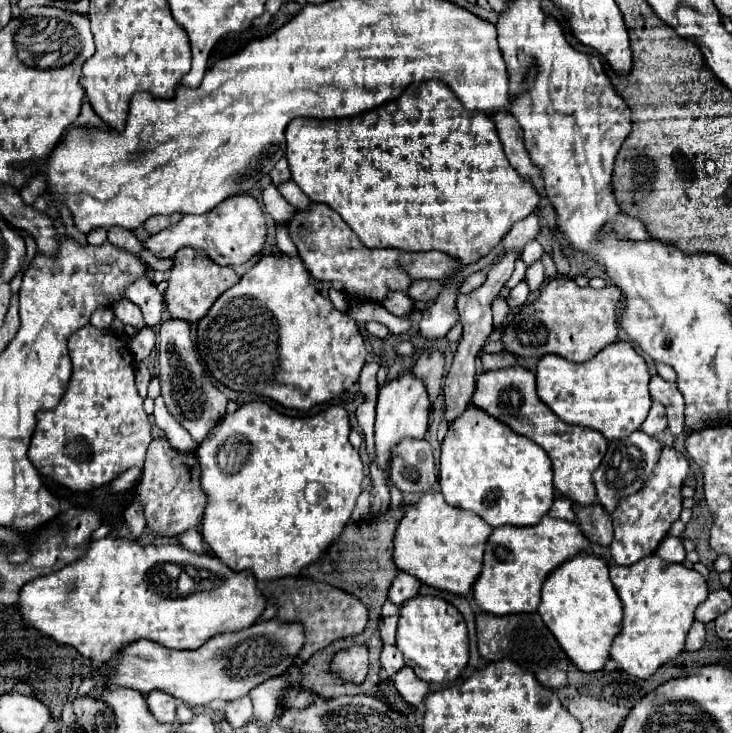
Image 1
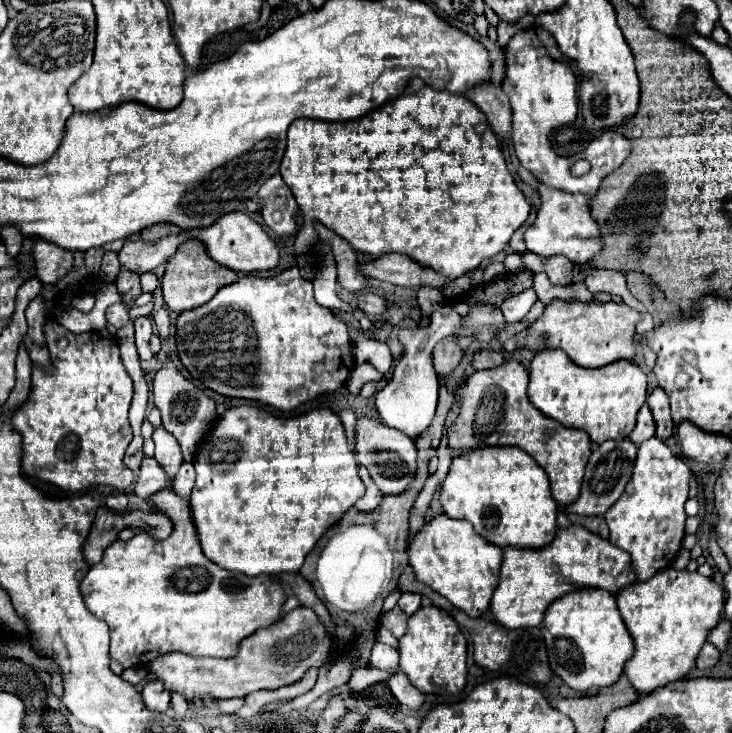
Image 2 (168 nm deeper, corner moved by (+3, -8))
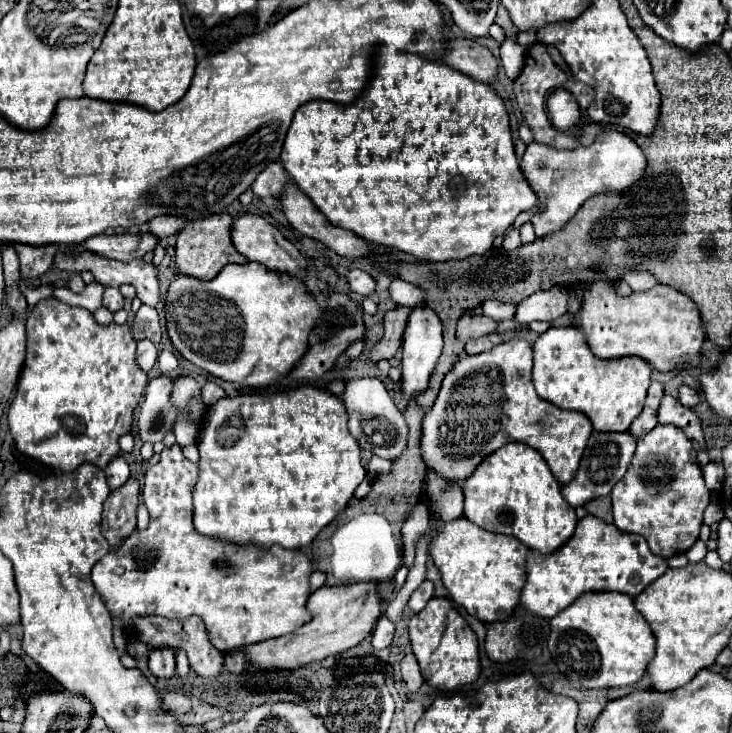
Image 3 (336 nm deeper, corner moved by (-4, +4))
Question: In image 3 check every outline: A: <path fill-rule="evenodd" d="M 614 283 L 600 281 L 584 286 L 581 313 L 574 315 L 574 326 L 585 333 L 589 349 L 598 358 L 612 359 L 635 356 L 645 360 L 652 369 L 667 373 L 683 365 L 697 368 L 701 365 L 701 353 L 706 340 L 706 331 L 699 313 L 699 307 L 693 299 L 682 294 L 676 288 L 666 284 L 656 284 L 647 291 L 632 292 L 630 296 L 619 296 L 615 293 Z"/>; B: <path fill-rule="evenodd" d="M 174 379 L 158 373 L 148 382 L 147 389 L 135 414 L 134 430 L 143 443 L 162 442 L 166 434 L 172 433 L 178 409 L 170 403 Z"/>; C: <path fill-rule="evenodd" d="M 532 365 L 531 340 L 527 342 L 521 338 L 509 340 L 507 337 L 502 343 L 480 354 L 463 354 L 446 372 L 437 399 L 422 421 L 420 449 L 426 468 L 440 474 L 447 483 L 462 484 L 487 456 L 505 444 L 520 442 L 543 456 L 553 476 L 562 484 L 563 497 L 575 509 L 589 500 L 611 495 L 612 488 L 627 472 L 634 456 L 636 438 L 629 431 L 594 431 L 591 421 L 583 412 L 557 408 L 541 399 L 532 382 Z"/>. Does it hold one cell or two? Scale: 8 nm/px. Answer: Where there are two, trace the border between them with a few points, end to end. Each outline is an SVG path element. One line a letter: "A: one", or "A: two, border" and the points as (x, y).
A: one
B: one
C: two, border (593, 430), (580, 455), (576, 471), (572, 478), (562, 485)

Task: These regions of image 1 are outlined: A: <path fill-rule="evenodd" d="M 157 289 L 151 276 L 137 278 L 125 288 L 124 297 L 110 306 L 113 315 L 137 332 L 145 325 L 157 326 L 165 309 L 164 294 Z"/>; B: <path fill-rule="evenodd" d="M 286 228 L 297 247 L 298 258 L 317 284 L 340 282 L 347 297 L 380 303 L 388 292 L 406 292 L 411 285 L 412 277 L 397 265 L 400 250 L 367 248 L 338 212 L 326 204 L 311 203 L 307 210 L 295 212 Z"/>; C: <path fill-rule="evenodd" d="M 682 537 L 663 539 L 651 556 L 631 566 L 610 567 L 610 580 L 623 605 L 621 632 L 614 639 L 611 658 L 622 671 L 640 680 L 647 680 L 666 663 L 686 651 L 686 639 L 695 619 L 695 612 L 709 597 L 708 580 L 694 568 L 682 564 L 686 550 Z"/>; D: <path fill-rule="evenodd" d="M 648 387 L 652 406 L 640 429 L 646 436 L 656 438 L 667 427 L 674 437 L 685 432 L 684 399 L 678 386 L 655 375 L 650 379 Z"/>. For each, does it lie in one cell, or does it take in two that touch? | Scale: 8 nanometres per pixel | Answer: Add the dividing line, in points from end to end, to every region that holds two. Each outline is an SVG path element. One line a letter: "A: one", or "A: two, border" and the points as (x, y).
A: two, border (123, 297), (132, 301), (140, 309), (141, 318), (146, 324)
B: one
C: two, border (654, 554), (668, 561), (681, 563)
D: two, border (652, 401), (656, 400), (664, 407), (668, 426)

